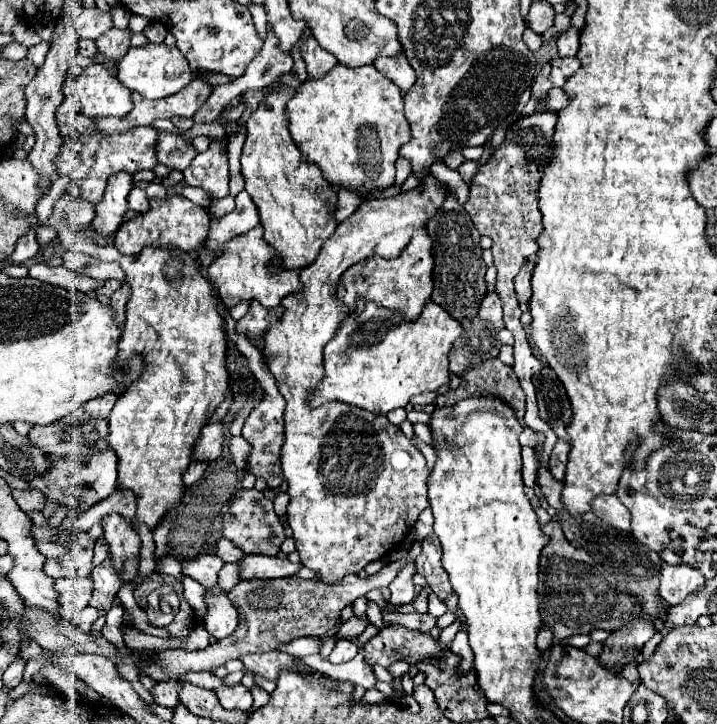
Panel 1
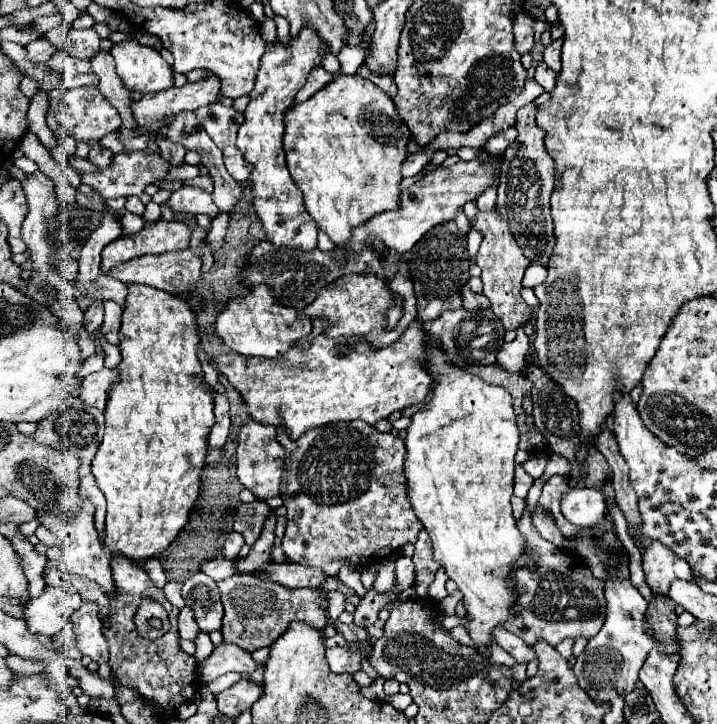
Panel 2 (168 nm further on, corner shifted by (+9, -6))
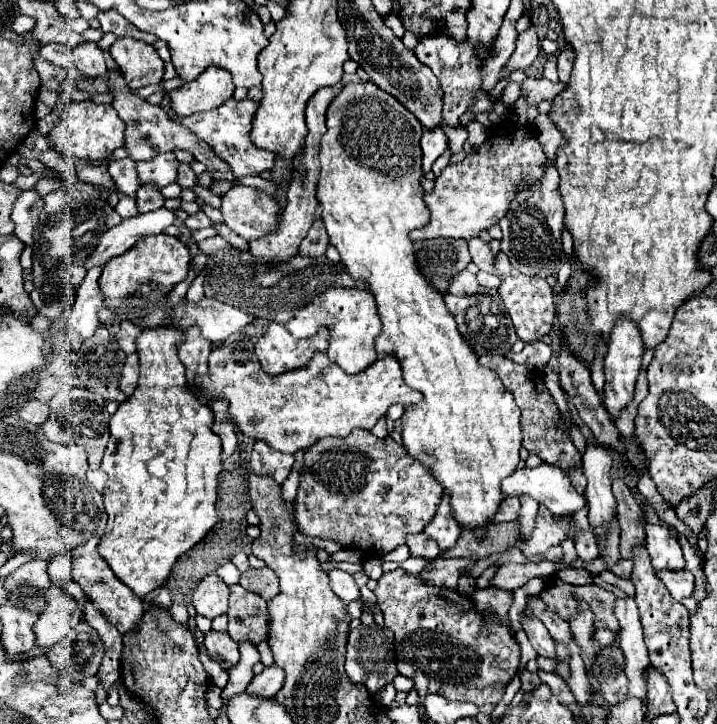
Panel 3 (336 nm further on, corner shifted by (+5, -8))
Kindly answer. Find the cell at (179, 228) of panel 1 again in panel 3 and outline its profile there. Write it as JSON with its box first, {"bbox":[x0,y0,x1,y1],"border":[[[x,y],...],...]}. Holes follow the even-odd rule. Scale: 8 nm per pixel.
{"bbox":[100,233,190,311],"border":[[[160,233],[154,237],[142,237],[138,245],[128,249],[126,253],[114,257],[104,265],[100,275],[100,289],[106,295],[106,307],[114,311],[122,305],[122,297],[128,293],[138,293],[146,299],[148,305],[156,305],[160,297],[168,295],[174,285],[186,279],[188,265],[190,265],[190,249],[178,237]]]}

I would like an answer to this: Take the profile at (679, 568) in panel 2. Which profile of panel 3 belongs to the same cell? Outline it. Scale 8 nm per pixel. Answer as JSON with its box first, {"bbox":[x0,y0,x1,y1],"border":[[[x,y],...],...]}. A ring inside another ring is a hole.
{"bbox":[646,525,686,571],"border":[[[646,525],[646,547],[656,571],[682,571],[686,567],[680,543],[668,535],[666,527]]]}

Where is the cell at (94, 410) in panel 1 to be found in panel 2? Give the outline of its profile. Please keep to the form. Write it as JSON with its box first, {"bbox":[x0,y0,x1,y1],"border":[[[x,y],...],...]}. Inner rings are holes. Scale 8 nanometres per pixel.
{"bbox":[80,369,118,411],"border":[[[102,369],[84,377],[80,398],[90,405],[96,405],[100,411],[108,401],[108,387],[118,383],[118,369]]]}

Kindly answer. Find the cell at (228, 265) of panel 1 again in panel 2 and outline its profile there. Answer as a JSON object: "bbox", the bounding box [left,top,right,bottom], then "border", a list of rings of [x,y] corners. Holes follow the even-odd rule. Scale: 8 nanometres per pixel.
{"bbox":[216,285,312,357],"border":[[[258,285],[250,289],[242,297],[230,299],[228,307],[222,311],[222,315],[216,321],[216,333],[224,339],[224,343],[246,357],[276,357],[284,355],[298,343],[298,339],[304,339],[312,331],[312,321],[304,319],[298,321],[298,311],[278,305],[278,301],[272,297],[270,287]]]}

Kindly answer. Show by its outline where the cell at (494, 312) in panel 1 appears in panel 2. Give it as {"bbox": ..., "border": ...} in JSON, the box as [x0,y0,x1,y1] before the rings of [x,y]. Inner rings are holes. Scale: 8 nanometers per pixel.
{"bbox":[462,283,490,311],"border":[[[468,283],[466,287],[462,287],[462,307],[468,311],[476,311],[476,309],[488,309],[490,301],[482,295],[482,293],[474,293]]]}

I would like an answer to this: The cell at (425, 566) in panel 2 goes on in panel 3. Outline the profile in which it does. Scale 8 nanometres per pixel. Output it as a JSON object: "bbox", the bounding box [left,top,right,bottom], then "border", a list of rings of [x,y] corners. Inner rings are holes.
{"bbox":[424,497,462,553],"border":[[[442,497],[442,503],[440,503],[440,509],[438,513],[434,515],[434,519],[430,521],[430,525],[426,525],[424,529],[424,535],[434,539],[440,547],[440,553],[452,549],[460,537],[462,529],[458,529],[458,525],[454,525],[454,517],[450,517],[450,505],[448,505],[448,499]]]}

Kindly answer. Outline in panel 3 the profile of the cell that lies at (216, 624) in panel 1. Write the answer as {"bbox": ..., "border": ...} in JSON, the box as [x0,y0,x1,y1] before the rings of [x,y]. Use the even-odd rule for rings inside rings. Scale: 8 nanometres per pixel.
{"bbox":[192,573,230,619],"border":[[[212,573],[204,577],[196,587],[192,595],[192,605],[196,607],[198,615],[214,619],[228,611],[228,595],[230,595],[228,585],[220,581],[216,573]]]}

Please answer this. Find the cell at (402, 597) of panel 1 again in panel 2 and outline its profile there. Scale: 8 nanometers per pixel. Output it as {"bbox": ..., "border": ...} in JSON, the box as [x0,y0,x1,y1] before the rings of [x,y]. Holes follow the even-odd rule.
{"bbox":[395,557,414,589],"border":[[[400,557],[396,561],[395,583],[406,589],[414,581],[414,563],[412,557]]]}

